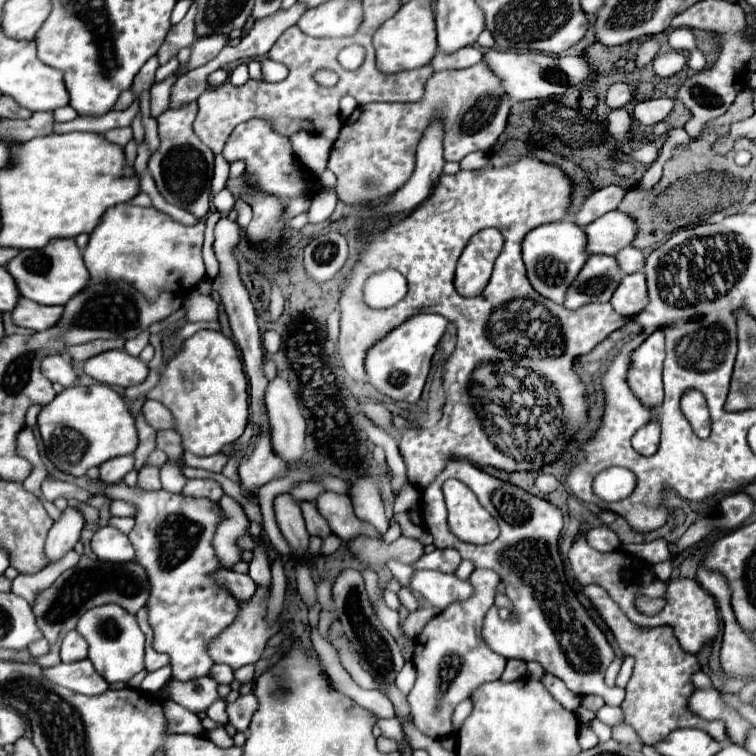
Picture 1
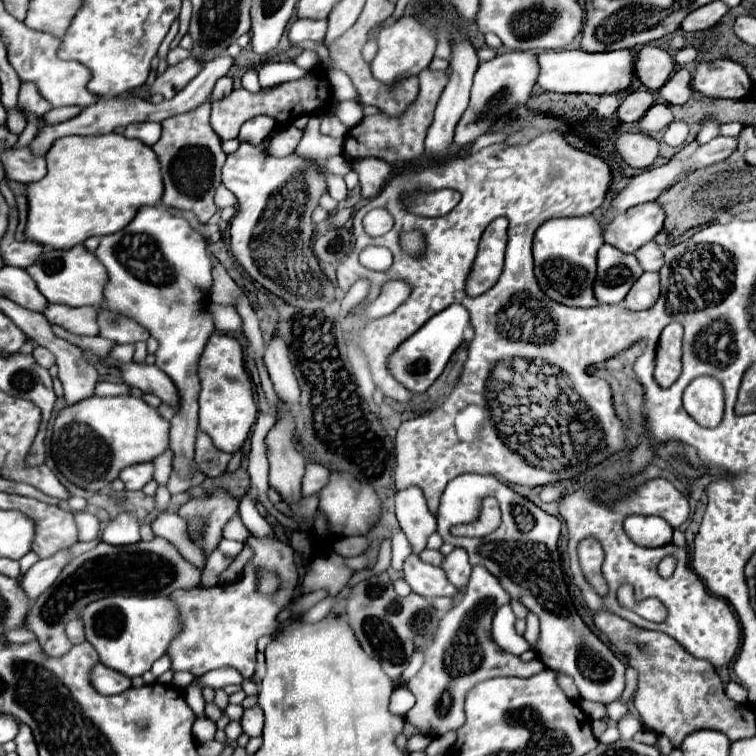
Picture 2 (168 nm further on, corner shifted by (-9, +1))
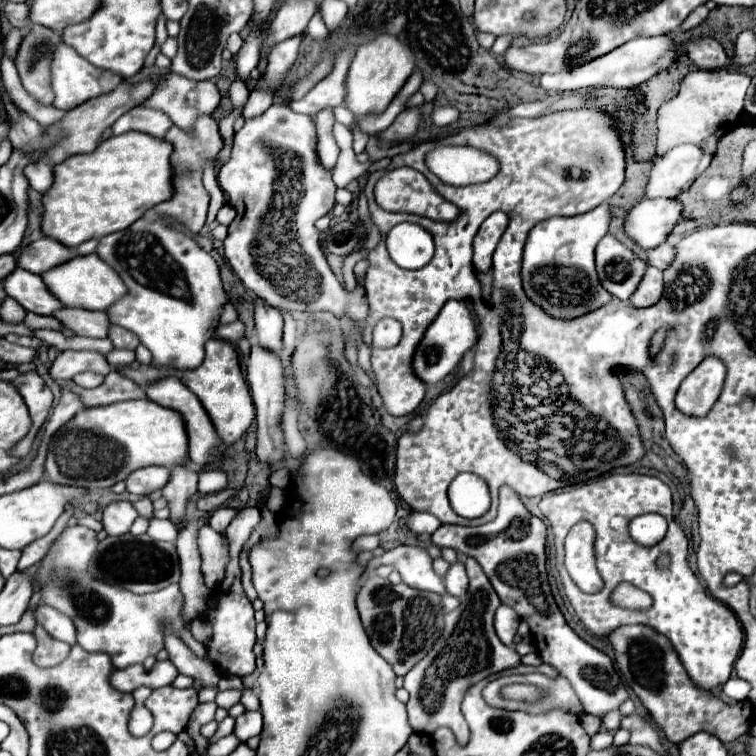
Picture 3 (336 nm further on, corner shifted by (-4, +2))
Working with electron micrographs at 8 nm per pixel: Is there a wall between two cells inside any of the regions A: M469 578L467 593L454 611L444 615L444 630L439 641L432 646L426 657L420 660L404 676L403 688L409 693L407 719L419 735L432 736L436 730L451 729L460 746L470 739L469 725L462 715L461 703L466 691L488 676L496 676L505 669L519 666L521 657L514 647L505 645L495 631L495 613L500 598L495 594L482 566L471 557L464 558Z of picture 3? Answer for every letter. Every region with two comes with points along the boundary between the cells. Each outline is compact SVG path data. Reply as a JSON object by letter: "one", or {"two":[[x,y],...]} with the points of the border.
{"A":"one"}

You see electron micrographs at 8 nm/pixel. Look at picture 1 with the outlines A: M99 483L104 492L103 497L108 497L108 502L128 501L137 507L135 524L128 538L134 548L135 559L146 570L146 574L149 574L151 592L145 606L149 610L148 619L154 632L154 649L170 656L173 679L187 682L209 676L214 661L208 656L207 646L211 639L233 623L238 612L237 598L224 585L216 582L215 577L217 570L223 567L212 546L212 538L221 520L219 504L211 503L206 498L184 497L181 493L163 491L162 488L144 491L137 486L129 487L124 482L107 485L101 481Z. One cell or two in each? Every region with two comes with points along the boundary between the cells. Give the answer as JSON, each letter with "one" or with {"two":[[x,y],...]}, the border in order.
{"A":"one"}

